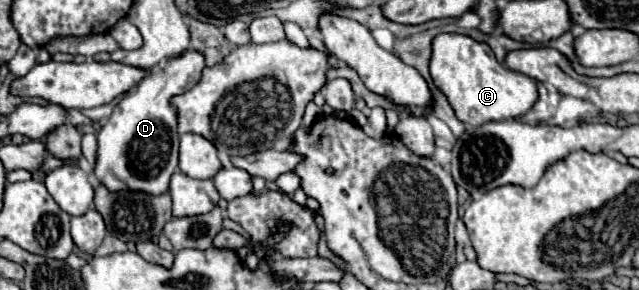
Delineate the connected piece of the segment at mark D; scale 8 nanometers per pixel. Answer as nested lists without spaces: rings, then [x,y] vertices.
[[[187,50],[145,74],[137,92],[127,94],[119,104],[115,104],[107,124],[97,132],[97,162],[93,176],[101,186],[111,192],[131,190],[165,194],[169,190],[169,180],[177,170],[179,154],[177,112],[169,104],[169,98],[187,92],[199,80],[203,68],[203,56],[195,50]]]

